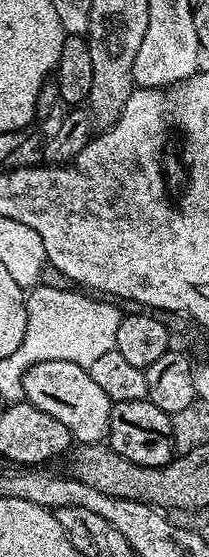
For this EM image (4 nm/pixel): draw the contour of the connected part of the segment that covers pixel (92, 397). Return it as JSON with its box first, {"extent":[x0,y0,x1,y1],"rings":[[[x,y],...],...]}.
{"extent":[22,360,113,444],"rings":[[[45,360],[29,367],[22,377],[24,398],[43,413],[51,413],[55,421],[63,421],[78,444],[100,443],[109,434],[109,418],[113,403],[95,385],[88,370],[71,361]]]}

